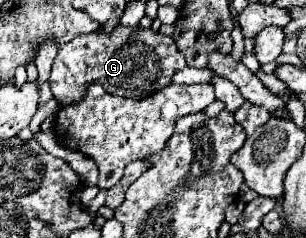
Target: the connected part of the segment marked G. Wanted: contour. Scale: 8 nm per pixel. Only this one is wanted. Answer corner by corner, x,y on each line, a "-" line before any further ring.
119,25
119,29
115,29
109,37
101,37
99,33
89,33
89,35
77,35
73,41
59,45
59,53
53,61
49,85
51,85
51,91
59,105
79,103
85,97
87,87
91,83
99,83
111,95
143,99
147,95
153,95
153,93
165,89
171,83
173,75
179,73
183,67
185,67
185,57
181,57
181,53
173,45
171,37
159,35
159,33
155,33
151,29
143,29
143,27
121,27

